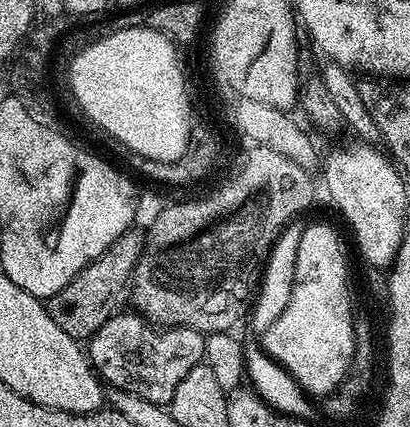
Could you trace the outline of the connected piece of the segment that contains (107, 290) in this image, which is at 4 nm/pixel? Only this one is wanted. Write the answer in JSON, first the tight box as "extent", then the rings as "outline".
{"extent":[47,227,145,343],"outline":[[[131,227],[123,236],[115,239],[115,243],[111,243],[111,247],[107,247],[107,251],[99,255],[99,259],[79,271],[79,275],[75,275],[75,279],[71,279],[71,283],[67,283],[63,291],[48,298],[47,308],[51,319],[55,319],[55,323],[59,323],[59,327],[63,327],[63,331],[67,331],[67,335],[71,335],[78,343],[88,342],[90,337],[97,334],[99,327],[103,327],[103,323],[107,323],[107,319],[113,316],[113,300],[124,289],[126,292],[133,269],[144,250],[145,233],[137,230],[137,227]]]}

